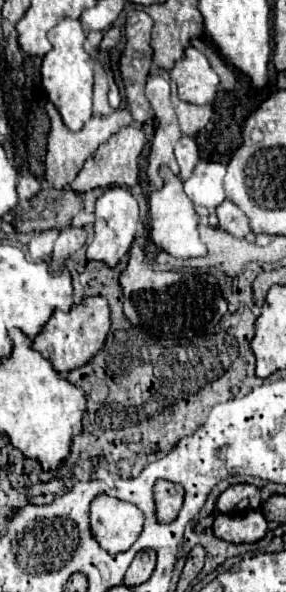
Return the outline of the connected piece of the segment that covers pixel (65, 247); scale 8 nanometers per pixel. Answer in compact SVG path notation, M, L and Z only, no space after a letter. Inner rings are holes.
M69 226L59 232L53 248L53 258L51 258L51 268L59 270L67 258L71 258L83 244L85 244L85 230Z

